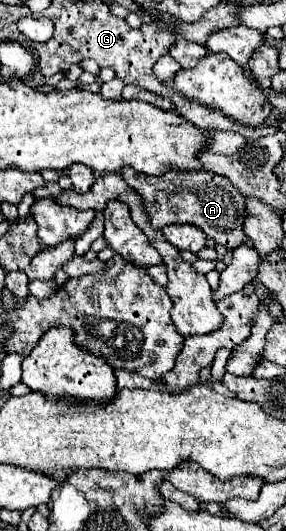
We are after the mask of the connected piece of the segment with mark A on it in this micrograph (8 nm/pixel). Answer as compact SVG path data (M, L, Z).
M123 167L121 175L143 197L143 207L153 229L175 223L195 225L209 239L215 239L217 245L223 245L229 251L245 243L245 197L233 183L229 183L229 179L223 179L223 175L215 175L213 171L167 171L161 177L149 177L131 167Z

